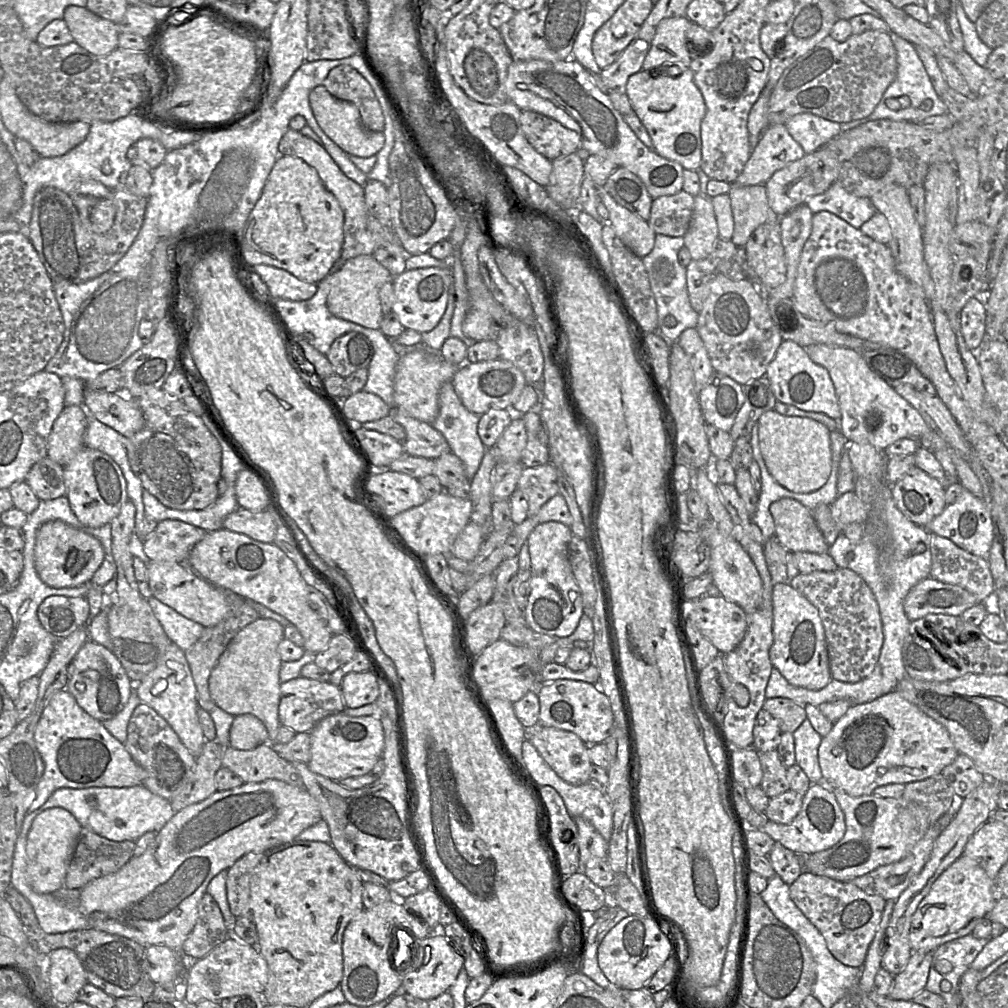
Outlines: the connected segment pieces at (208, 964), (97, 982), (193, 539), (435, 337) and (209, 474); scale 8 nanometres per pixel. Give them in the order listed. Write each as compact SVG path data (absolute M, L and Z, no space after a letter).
M226 938L205 957L191 962L186 972L185 1002L198 1003L200 1000L218 1002L238 995L260 993L268 981L268 966L258 951L258 943L248 945L238 939Z
M95 928L42 934L31 938L43 957L58 948L72 949L82 964L87 982L113 998L148 998L154 991L155 984L144 969L145 947L133 940Z
M179 520L158 522L153 533L143 541L145 554L152 562L185 563L206 531Z
M454 282L451 285L446 311L438 325L431 331L422 334L422 342L404 346L396 339L390 339L395 352L400 356L413 351L425 351L427 353L438 354L444 342L450 337L451 319L455 308Z
M163 389L150 390L135 400L143 413L145 425L132 437L127 437L127 456L143 488L171 509L202 510L215 502L220 496L218 482L221 478L222 449L202 419Z

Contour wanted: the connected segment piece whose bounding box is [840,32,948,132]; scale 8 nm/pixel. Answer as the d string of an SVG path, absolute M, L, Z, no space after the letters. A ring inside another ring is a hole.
M889 33L897 53L897 75L895 80L886 89L880 102L874 111L867 117L853 120L850 122L840 123L842 132L853 129L869 121L878 119L889 119L893 121L910 121L920 123L928 117L942 115L948 112L947 106L937 95L929 75L926 72L923 62L915 50L915 46L897 34ZM907 96L910 98L910 105L900 110L891 110L887 107L887 100L890 98L900 98Z

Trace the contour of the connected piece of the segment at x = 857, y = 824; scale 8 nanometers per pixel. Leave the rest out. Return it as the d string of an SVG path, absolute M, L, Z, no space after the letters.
M823 775L817 784L835 795L845 815L846 831L842 839L829 849L810 855L799 855L803 870L815 875L839 881L851 881L879 866L900 861L910 853L913 846L932 825L924 808L902 797L883 798L873 793L853 797L828 783Z

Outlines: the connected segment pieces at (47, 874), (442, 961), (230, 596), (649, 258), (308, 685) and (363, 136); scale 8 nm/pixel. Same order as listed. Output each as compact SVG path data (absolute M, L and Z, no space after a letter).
M60 807L44 810L33 820L26 843L26 879L36 893L54 894L64 887L65 876L81 829L82 826L75 817Z
M434 931L428 937L420 939L415 935L403 934L399 938L410 942L411 956L408 960L401 961L400 970L403 977L402 984L406 993L413 997L429 1000L438 997L455 983L456 978L464 967L463 956L453 947L448 938L440 931Z
M221 590L225 594L225 598L229 604L227 616L217 625L205 627L198 641L191 648L184 651L195 683L198 706L209 713L216 707L209 692L209 678L212 670L232 638L247 625L259 618L259 614L246 599L234 592Z
M656 234L653 249L641 258L657 304L658 326L669 340L675 342L685 329L696 328L699 316L699 313L690 304L686 267L681 266L678 262L678 253L683 246L684 238L682 236L671 237Z
M298 677L280 685L278 717L280 724L295 733L310 732L322 719L343 713L345 704L340 686L330 682Z
M323 85L316 86L310 92L309 104L321 129L347 154L368 158L377 154L384 146L384 133L367 129L361 121L356 105L335 98Z

